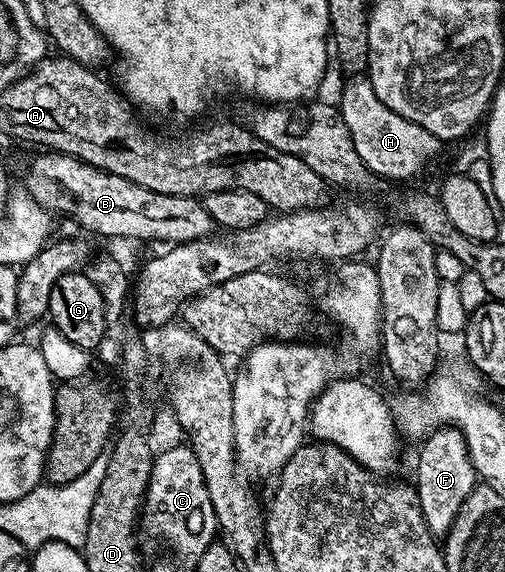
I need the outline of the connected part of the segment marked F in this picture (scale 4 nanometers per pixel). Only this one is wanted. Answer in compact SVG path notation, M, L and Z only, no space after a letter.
M443 426L431 432L425 440L421 441L418 452L418 497L420 510L424 514L424 522L435 538L444 538L450 532L460 506L464 506L464 498L472 494L476 486L476 473L468 446L464 442L464 434L453 426Z

